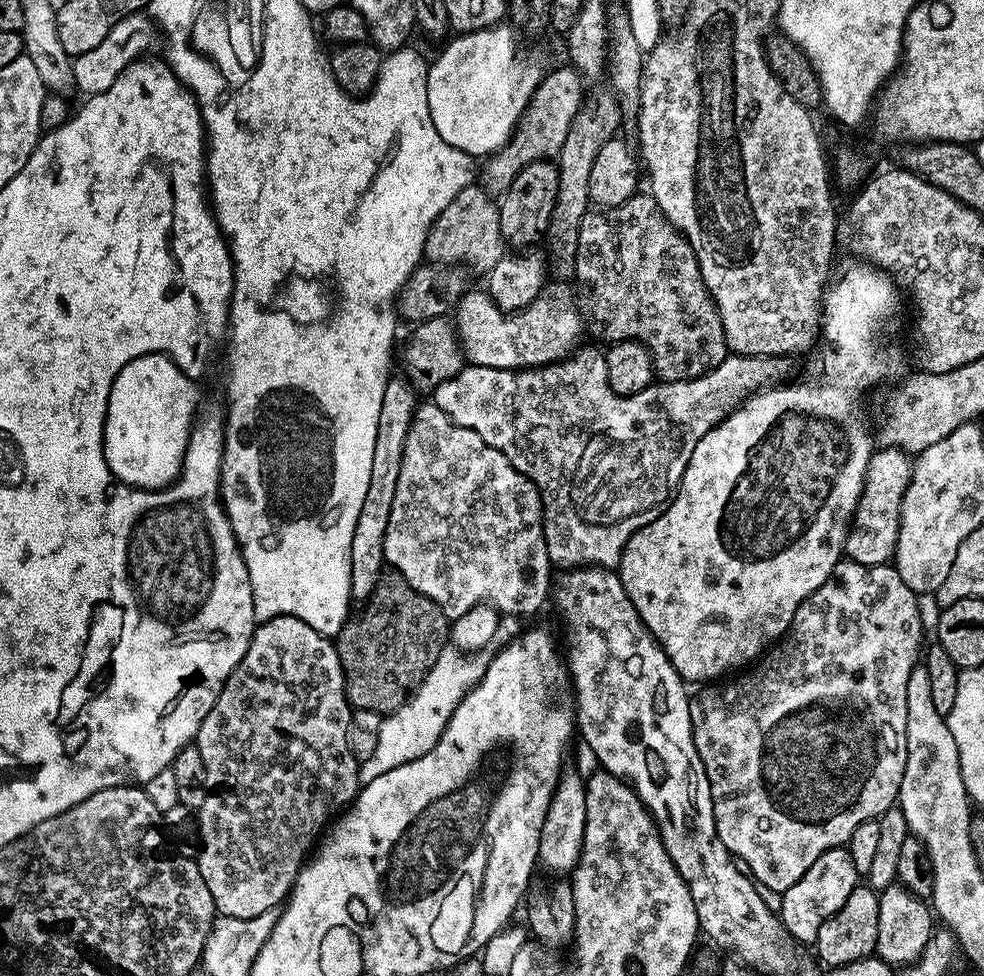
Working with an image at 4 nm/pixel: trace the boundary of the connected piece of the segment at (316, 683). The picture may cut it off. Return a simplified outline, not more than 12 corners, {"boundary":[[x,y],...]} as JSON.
{"boundary":[[263,621],[196,731],[219,915],[287,901],[360,764],[335,643]]}

